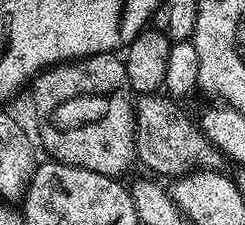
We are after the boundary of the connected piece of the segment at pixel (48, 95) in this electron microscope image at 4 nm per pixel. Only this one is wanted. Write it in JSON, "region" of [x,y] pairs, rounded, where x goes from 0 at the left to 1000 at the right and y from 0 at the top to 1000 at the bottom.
{"region":[[[457,236],[457,240],[445,240],[445,244],[367,244],[367,249],[363,249],[363,253],[359,253],[359,258],[355,258],[355,262],[310,262],[310,267],[302,267],[302,271],[294,271],[294,276],[286,276],[286,280],[245,280],[245,284],[241,284],[241,293],[233,293],[233,298],[196,298],[196,302],[188,302],[188,307],[184,307],[184,311],[176,311],[176,316],[171,316],[171,320],[167,320],[167,329],[159,329],[159,333],[147,333],[147,338],[143,338],[143,347],[139,347],[139,356],[135,356],[135,391],[139,391],[139,387],[143,387],[143,529],[147,529],[147,538],[151,538],[151,542],[159,542],[159,618],[163,618],[163,622],[159,622],[159,618],[155,618],[155,631],[159,631],[159,636],[163,636],[163,640],[167,640],[167,653],[171,653],[171,636],[167,636],[167,631],[176,631],[176,653],[180,653],[180,662],[184,662],[184,667],[192,667],[192,671],[196,671],[196,680],[200,680],[200,684],[208,684],[208,689],[196,689],[196,693],[204,693],[204,702],[208,702],[208,707],[212,707],[212,711],[220,711],[220,720],[229,720],[229,724],[261,724],[261,729],[265,729],[265,733],[298,733],[298,738],[302,738],[302,742],[327,742],[327,747],[331,747],[331,751],[380,751],[380,769],[412,769],[412,773],[416,773],[416,778],[445,778],[445,782],[457,782],[457,787],[502,787],[502,773],[510,773],[510,769],[514,769],[514,760],[518,760],[518,756],[527,756],[527,751],[531,751],[531,742],[535,742],[535,720],[539,720],[539,724],[543,724],[543,729],[547,729],[547,724],[551,724],[551,720],[555,720],[555,707],[559,707],[559,676],[555,676],[555,667],[551,667],[551,440],[547,440],[547,436],[543,436],[543,409],[539,409],[539,396],[535,396],[535,382],[531,382],[531,378],[527,378],[527,324],[522,324],[522,320],[518,320],[518,289],[514,289],[514,276],[506,276],[506,267],[502,267],[502,262],[498,262],[498,258],[490,258],[490,249],[486,249],[486,244],[482,244],[482,240],[469,240],[469,236]]]}

